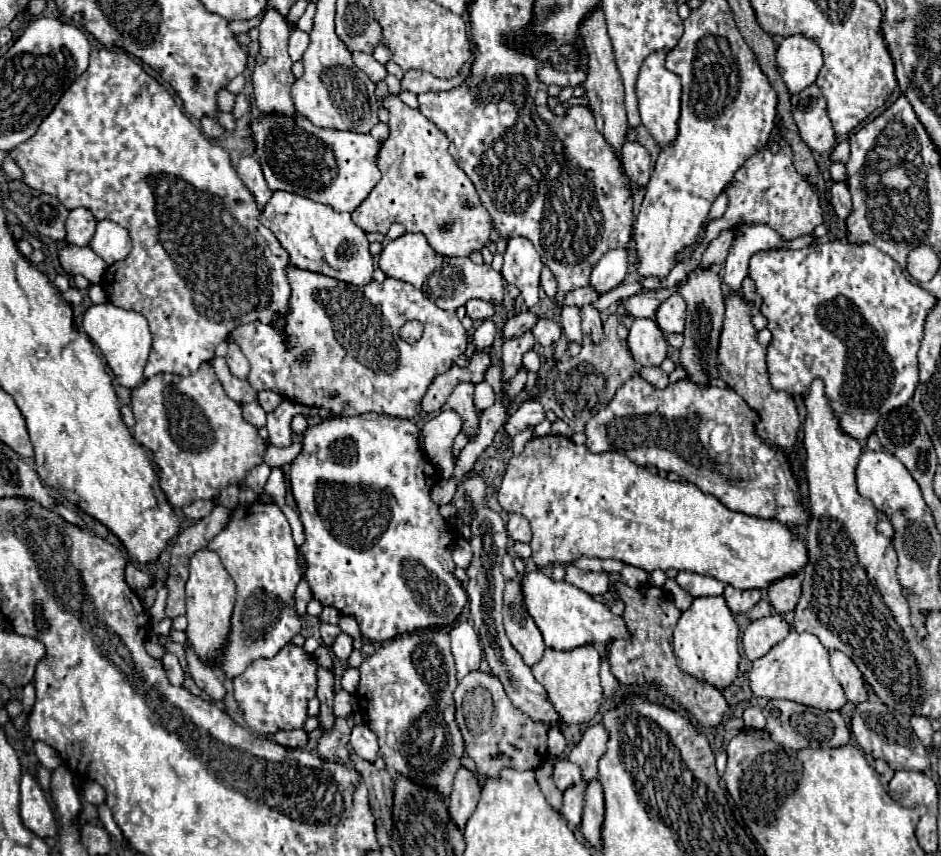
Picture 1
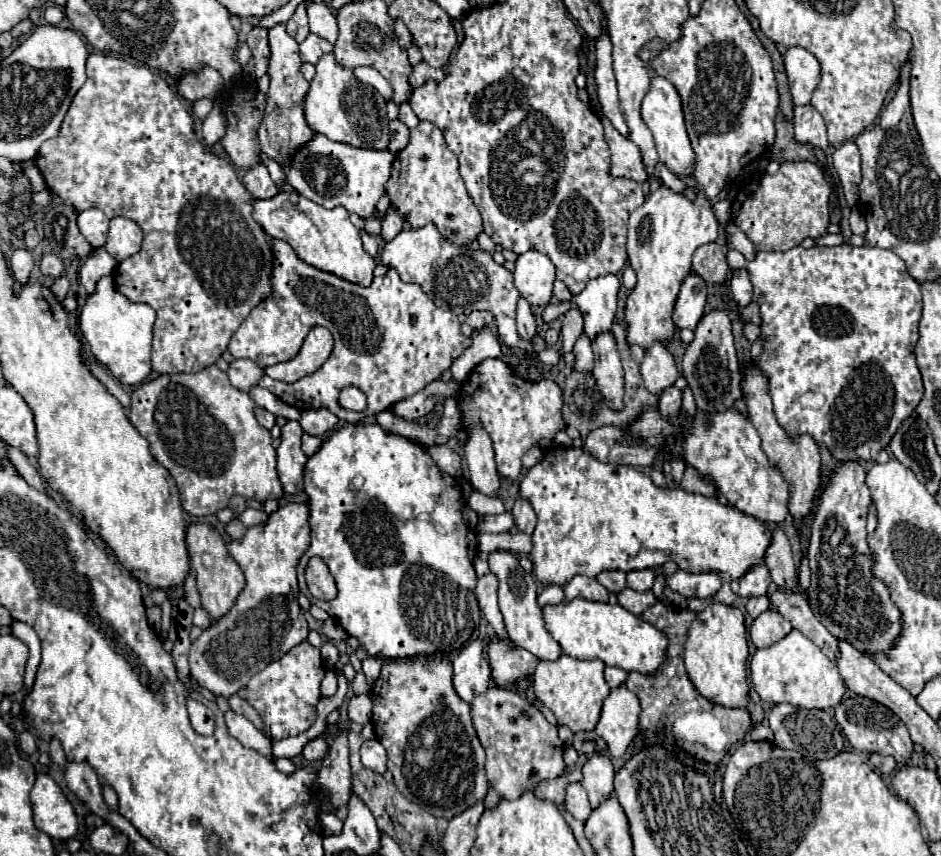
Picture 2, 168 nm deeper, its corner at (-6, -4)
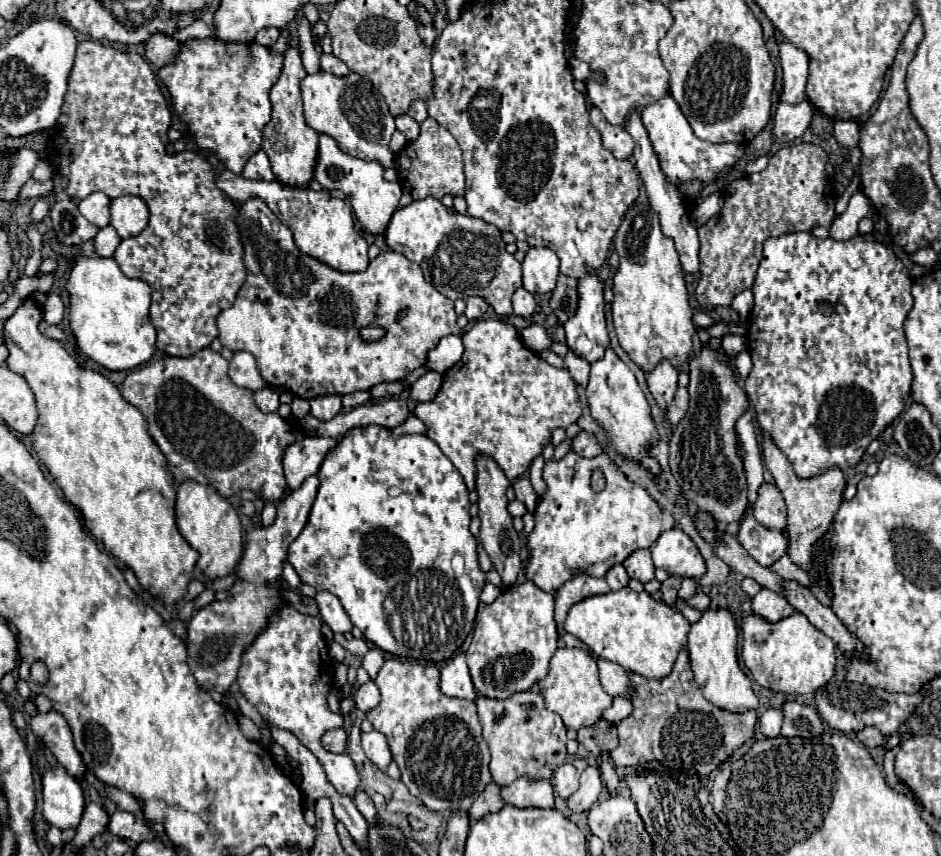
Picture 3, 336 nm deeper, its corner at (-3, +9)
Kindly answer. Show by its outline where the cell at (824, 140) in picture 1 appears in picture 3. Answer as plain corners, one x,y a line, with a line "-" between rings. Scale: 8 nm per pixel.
803,100
799,104
787,104
781,102
775,112
773,120
773,136
777,142
791,142
799,138
813,120
813,104
809,100

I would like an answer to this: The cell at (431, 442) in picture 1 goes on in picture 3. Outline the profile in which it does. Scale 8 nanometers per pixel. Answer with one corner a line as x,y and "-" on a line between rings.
359,390
359,392
343,396
343,408
357,408
367,402
371,402
371,392
367,392
367,390

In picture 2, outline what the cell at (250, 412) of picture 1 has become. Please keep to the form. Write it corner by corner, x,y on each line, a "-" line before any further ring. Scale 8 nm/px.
256,407
256,419
258,419
258,423
262,427
268,427
268,429
272,429
274,423
276,423
276,415
266,411
266,409
262,409
262,407

